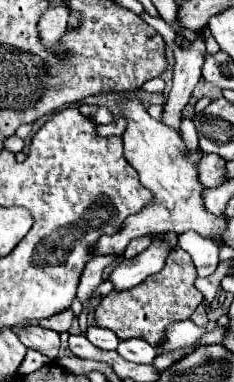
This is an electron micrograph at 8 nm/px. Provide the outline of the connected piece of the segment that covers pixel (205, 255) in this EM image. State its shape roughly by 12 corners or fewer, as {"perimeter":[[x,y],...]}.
{"perimeter":[[196,232],[178,236],[198,276],[214,274],[218,246]]}

